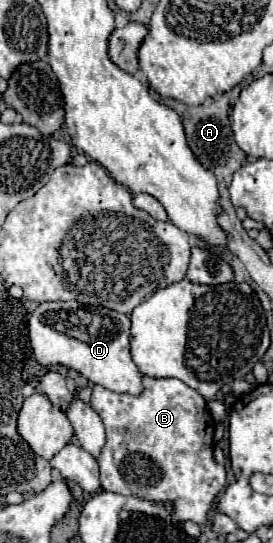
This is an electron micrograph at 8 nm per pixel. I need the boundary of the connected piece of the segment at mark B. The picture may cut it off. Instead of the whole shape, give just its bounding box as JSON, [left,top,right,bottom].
[90,377,226,525]

